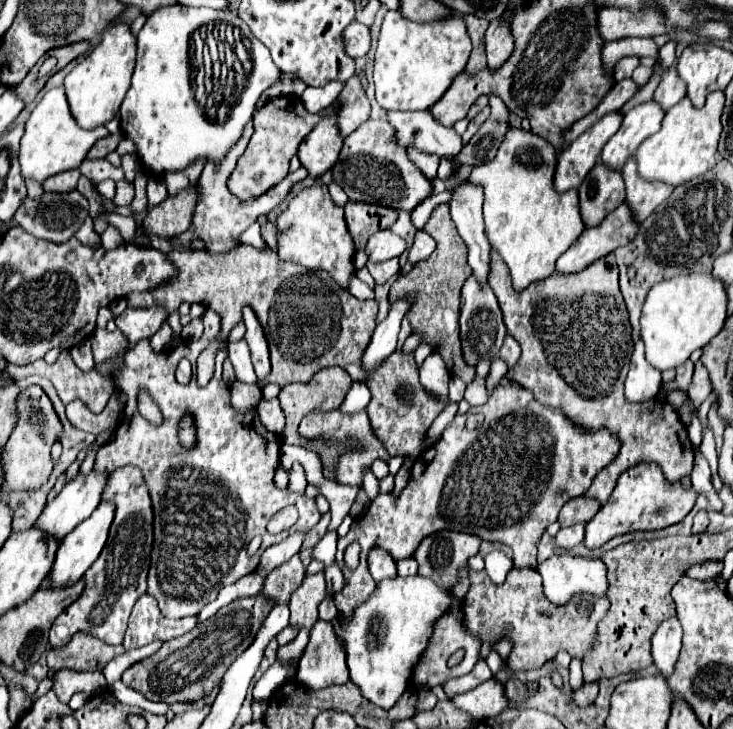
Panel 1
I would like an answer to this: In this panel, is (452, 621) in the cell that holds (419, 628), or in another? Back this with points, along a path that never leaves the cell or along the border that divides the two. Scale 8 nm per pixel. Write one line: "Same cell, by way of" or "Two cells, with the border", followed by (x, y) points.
Two cells, with the border (410, 687), (409, 678), (412, 669), (428, 646), (430, 637), (433, 635), (433, 626), (436, 619), (439, 619), (449, 610)

